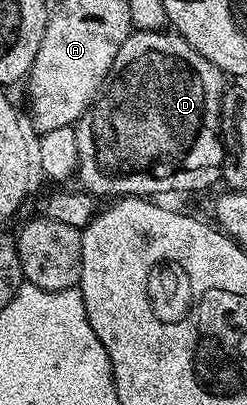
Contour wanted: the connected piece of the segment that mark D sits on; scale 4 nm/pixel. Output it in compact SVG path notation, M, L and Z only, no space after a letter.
M140 30L137 31L136 37L143 41L143 45L134 45L135 43L127 43L120 47L120 51L116 51L116 59L112 63L110 73L106 77L106 84L98 91L98 96L94 98L93 104L88 106L84 111L84 115L76 123L74 134L76 135L76 147L78 148L78 168L76 170L76 181L79 181L83 190L89 191L99 199L117 199L119 197L144 197L149 198L151 195L158 195L154 193L174 193L183 189L186 193L194 193L197 189L206 189L209 185L219 184L222 181L222 96L225 95L228 88L227 78L224 76L221 69L218 69L212 63L208 63L208 59L204 59L204 55L200 55L200 51L196 51L187 41L181 40L177 33L173 31L163 30Z

